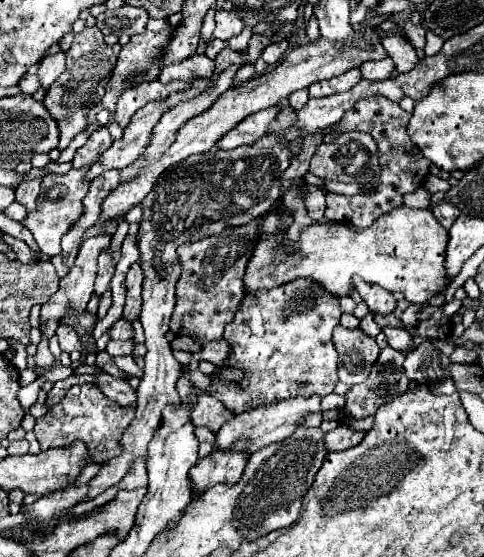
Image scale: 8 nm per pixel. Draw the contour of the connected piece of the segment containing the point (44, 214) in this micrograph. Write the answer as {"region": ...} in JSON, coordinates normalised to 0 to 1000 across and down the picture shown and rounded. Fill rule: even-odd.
{"region":[[[184,300],[171,303],[147,303],[134,314],[97,314],[85,329],[85,346],[76,357],[76,372],[68,382],[56,382],[48,397],[39,397],[52,411],[60,411],[81,440],[85,458],[110,461],[126,454],[126,425],[147,411],[147,404],[167,390],[171,382],[171,354],[184,343],[184,329],[176,325]]]}

